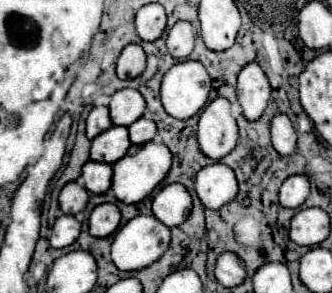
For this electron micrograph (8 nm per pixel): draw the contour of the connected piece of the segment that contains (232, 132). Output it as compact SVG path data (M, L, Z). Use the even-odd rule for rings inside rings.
M222 97L208 103L198 121L198 145L210 159L220 161L238 141L238 125L230 115L230 103Z

